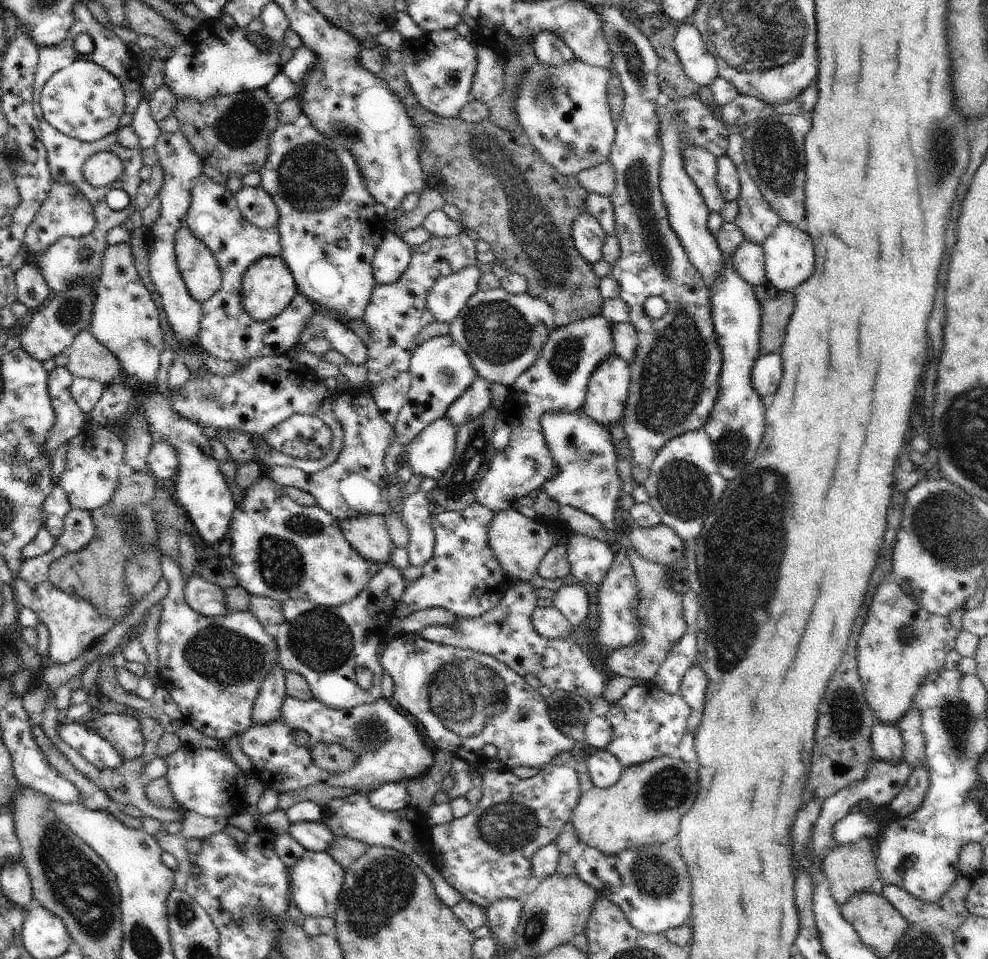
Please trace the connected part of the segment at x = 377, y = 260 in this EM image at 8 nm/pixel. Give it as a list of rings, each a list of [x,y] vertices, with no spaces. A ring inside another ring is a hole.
[[[387,231],[373,258],[372,270],[377,285],[392,283],[408,268],[413,251],[401,236]]]

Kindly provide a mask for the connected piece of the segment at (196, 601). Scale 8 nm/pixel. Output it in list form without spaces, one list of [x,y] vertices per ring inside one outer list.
[[[195,575],[185,584],[183,595],[192,610],[204,616],[215,617],[230,613],[223,590],[204,577]]]

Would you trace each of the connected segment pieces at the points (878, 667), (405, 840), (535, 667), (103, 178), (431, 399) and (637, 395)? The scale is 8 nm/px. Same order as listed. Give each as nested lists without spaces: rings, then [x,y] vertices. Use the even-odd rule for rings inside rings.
[[[892,580],[882,582],[858,642],[858,674],[864,696],[875,712],[876,721],[889,727],[897,726],[905,717],[927,676],[944,668],[945,656],[954,649],[959,635],[948,617],[930,614],[907,594]]]
[[[356,792],[344,798],[332,800],[330,804],[323,807],[321,822],[334,833],[335,837],[348,837],[359,840],[368,847],[380,845],[407,854],[432,881],[438,898],[448,908],[454,908],[463,896],[440,872],[431,836],[432,828],[427,825],[426,816],[419,808],[411,804],[399,811],[383,811],[374,808],[369,803],[367,795],[364,792]]]
[[[522,581],[519,585],[509,588],[503,599],[487,613],[481,614],[476,618],[456,617],[455,623],[450,626],[430,625],[420,636],[433,643],[442,643],[448,646],[458,647],[459,649],[472,649],[473,651],[496,657],[501,663],[507,664],[516,674],[525,676],[534,674],[541,684],[551,691],[560,689],[569,693],[582,695],[589,701],[594,701],[602,696],[605,686],[616,676],[610,672],[598,672],[592,661],[582,652],[582,649],[570,639],[549,639],[540,636],[531,624],[532,611],[537,606],[537,598],[530,584]]]
[[[102,151],[87,157],[81,168],[83,177],[93,187],[107,187],[122,174],[122,171],[122,161],[108,151]]]
[[[450,333],[432,337],[418,345],[412,353],[409,371],[411,387],[394,424],[396,442],[402,446],[407,445],[431,422],[444,417],[451,404],[454,404],[479,377],[470,357]]]
[[[596,5],[593,9],[604,17],[603,31],[613,54],[612,68],[620,75],[625,98],[622,114],[615,121],[615,139],[609,156],[616,177],[616,186],[610,196],[615,210],[614,235],[619,238],[621,248],[610,276],[620,287],[618,296],[629,308],[627,321],[635,326],[639,338],[637,356],[629,366],[631,379],[622,428],[632,455],[632,478],[640,485],[646,482],[653,460],[664,443],[706,424],[718,398],[723,356],[712,318],[710,286],[688,260],[681,240],[669,223],[668,209],[662,196],[660,182],[663,146],[659,139],[661,132],[657,115],[657,104],[662,98],[657,75],[659,58],[648,37],[640,32],[634,17],[628,19],[629,11],[623,6],[618,8]],[[655,296],[661,296],[667,302],[668,310],[660,319],[647,317],[643,312],[646,299]]]

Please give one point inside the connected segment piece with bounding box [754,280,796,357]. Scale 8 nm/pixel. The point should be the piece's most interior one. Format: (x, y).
(776, 306)

